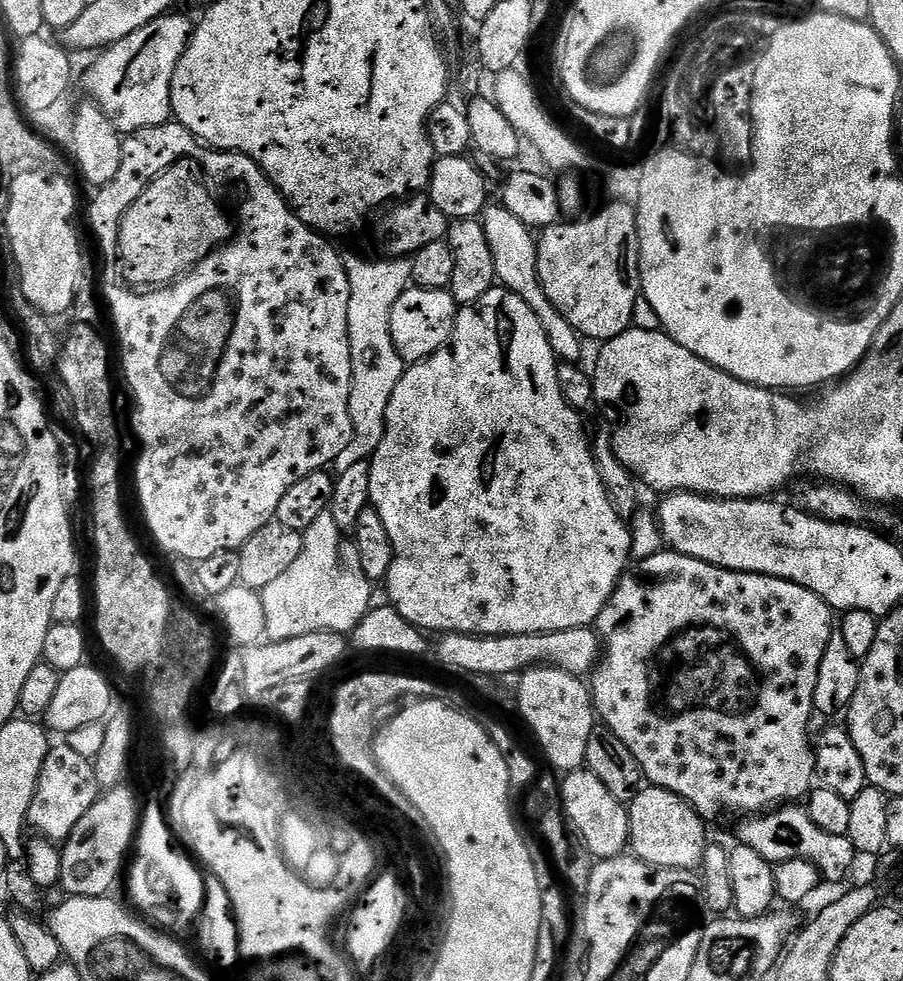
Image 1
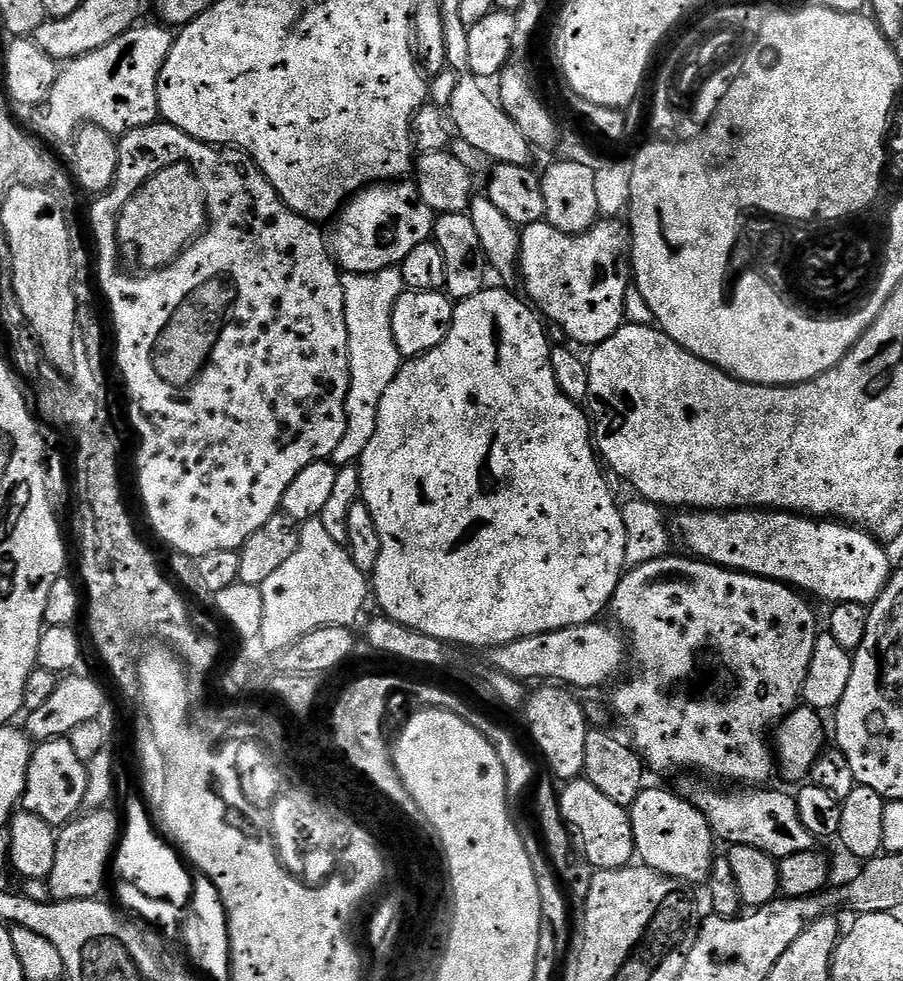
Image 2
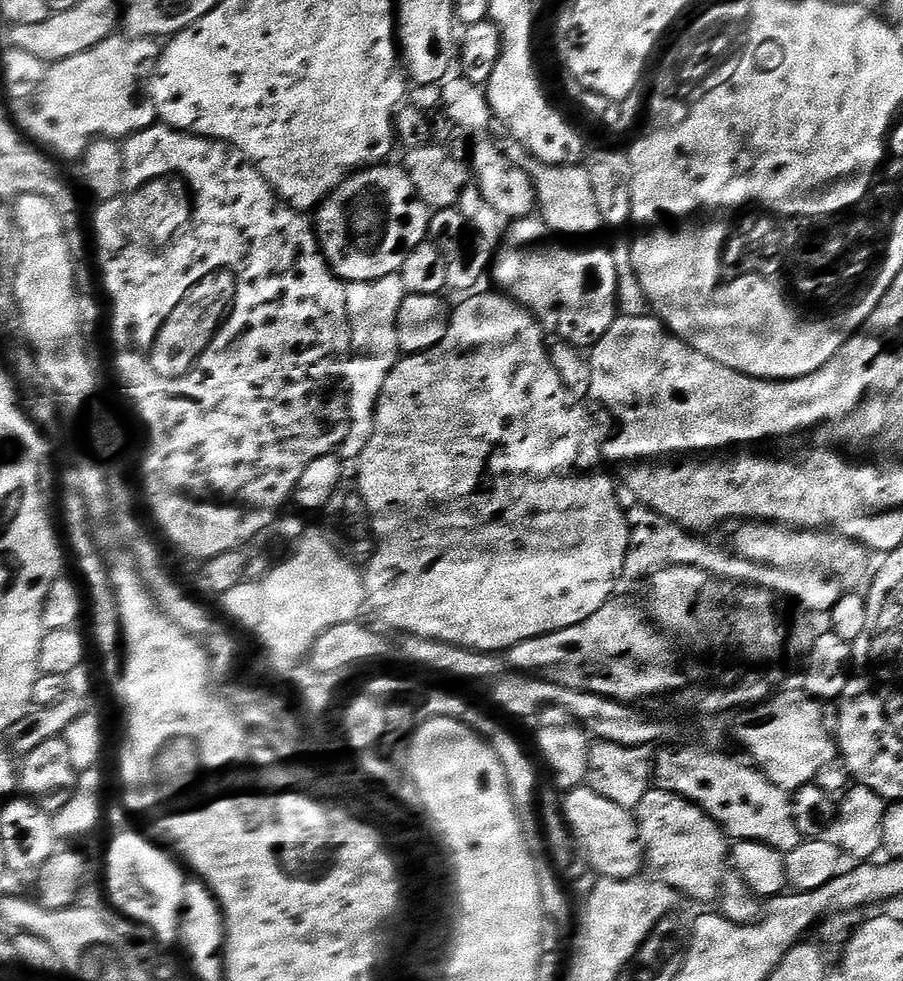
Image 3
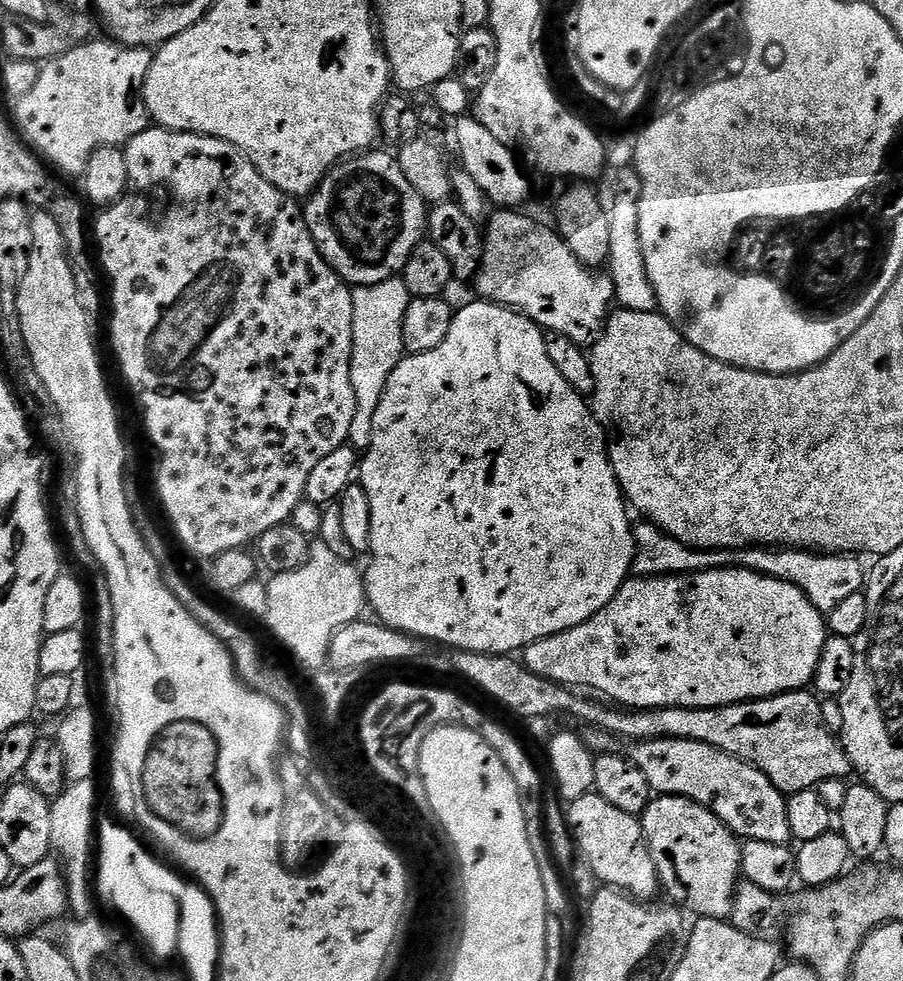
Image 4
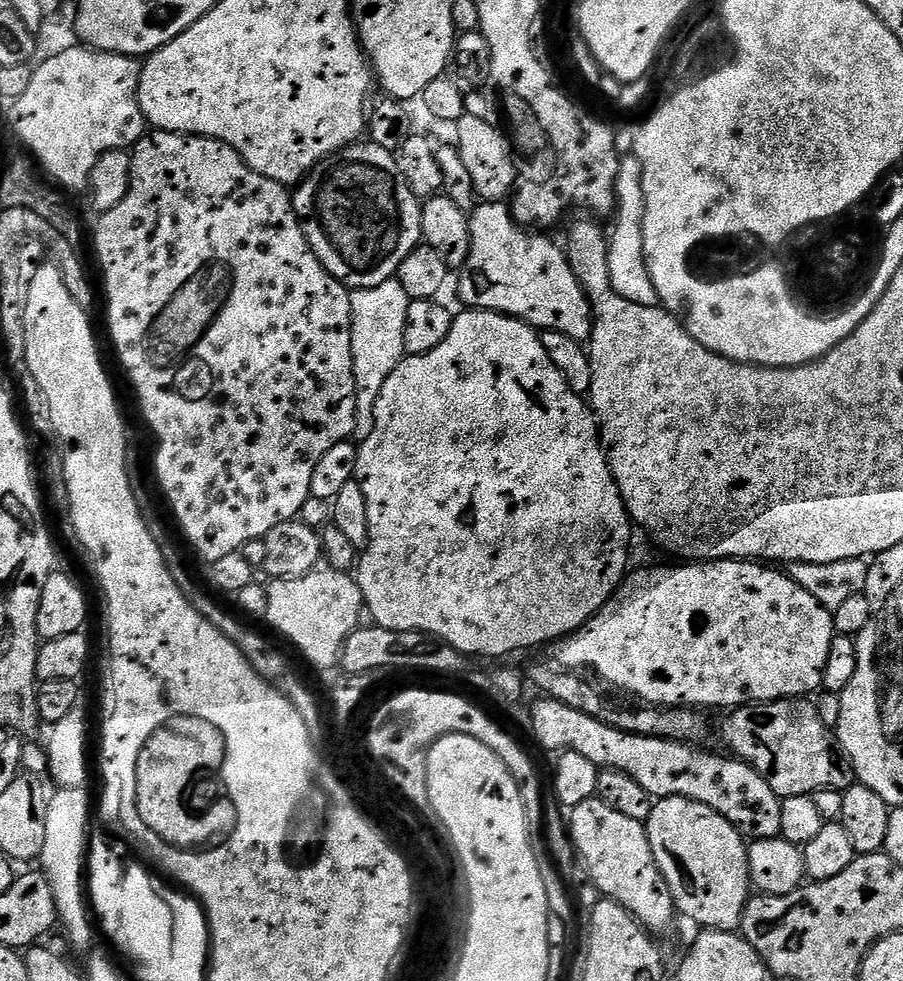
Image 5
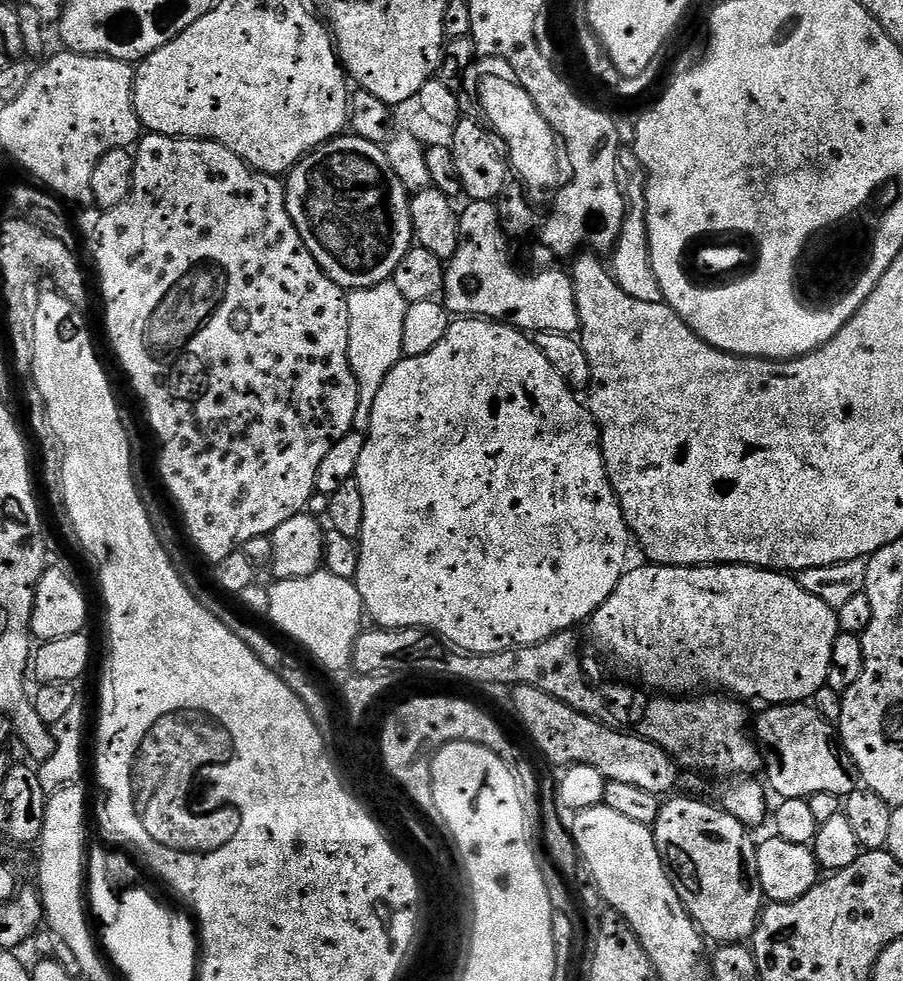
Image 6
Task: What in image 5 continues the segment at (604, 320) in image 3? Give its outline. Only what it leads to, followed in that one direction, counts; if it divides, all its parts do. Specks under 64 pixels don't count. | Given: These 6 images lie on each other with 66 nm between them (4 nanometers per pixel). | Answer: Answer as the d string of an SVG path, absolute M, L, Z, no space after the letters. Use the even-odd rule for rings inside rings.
M480 202L472 209L468 217L470 254L458 270L457 276L460 277L456 280L457 298L468 310L497 312L526 322L537 330L561 332L575 340L587 341L592 334L592 306L578 278L574 278L574 270L565 249L561 245L559 248L554 241L547 240L544 236L535 236L532 233L535 231L521 227L513 209L511 212L508 206L504 202Z

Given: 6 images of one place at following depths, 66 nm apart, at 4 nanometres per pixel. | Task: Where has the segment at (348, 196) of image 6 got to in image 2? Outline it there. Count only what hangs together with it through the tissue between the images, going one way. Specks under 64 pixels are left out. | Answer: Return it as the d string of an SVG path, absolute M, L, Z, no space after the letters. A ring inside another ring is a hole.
M385 182L383 184L369 184L367 188L357 192L349 199L348 203L340 209L331 225L330 232L330 252L337 265L345 273L354 272L381 272L387 268L399 266L422 242L432 239L432 225L434 223L434 213L426 202L422 202L422 194L412 182Z

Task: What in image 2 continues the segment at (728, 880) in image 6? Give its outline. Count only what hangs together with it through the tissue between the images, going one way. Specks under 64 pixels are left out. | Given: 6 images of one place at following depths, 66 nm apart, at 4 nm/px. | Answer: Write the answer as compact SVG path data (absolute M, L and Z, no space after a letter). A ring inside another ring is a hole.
M645 787L630 809L636 856L645 868L653 868L667 876L697 886L712 875L714 837L706 818L692 805L692 801L675 791ZM676 795L676 796L675 796Z

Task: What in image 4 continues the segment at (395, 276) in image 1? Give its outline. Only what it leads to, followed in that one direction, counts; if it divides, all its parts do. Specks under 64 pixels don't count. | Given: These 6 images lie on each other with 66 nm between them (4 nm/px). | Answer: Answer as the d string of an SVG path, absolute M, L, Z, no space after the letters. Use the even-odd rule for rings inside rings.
M393 278L377 284L357 287L352 293L354 302L354 350L352 351L352 378L360 382L371 372L393 372L405 355L402 322L410 297L403 279ZM364 356L372 356L364 360ZM380 356L380 357L376 357Z

